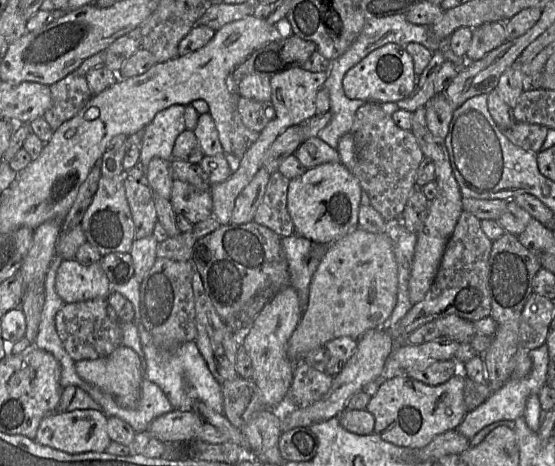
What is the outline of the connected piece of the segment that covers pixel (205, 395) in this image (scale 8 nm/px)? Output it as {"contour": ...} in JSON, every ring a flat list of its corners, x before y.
{"contour":[[133,276,128,282,114,284,109,282,109,290,118,292,126,297,132,304,134,311,134,323,138,329,140,342,145,361,145,378,157,384,165,393,174,409,182,411,194,410,194,404,201,401,218,413,223,413,223,397,221,384,219,384,205,360,203,359,195,341,188,341,180,345,175,351,158,348,151,334,141,323,140,282]]}

